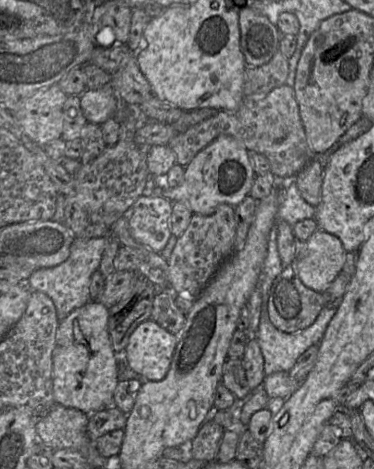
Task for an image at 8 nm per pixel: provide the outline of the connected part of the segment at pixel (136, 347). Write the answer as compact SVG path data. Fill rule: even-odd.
M149 319L140 323L130 335L123 359L142 380L160 381L167 375L177 345L175 334Z

